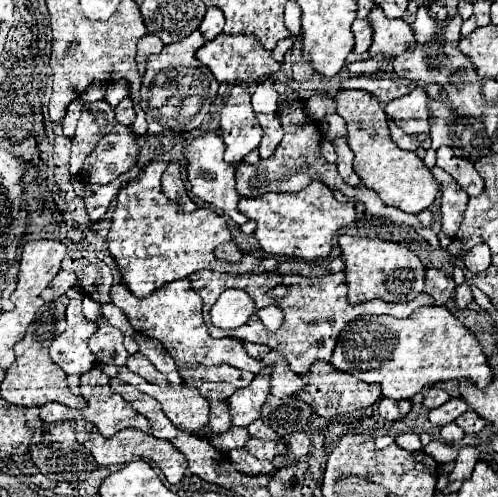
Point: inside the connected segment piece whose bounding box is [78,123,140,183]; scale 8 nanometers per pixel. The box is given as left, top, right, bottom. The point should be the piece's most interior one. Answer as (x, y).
(116, 152)

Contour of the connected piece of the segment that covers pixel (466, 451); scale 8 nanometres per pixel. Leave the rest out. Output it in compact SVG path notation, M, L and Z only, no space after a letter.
M462 447L456 461L454 461L454 471L448 475L450 481L464 481L472 475L472 469L476 461L480 459L480 451L476 447Z

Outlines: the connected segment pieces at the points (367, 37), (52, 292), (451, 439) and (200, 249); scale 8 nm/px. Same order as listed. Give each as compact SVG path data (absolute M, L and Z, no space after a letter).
M356 19L352 23L352 31L354 31L354 41L356 41L354 53L358 53L358 55L366 53L372 43L372 29L370 29L368 19Z
M60 271L50 285L42 291L44 301L56 301L60 295L64 295L70 287L76 285L76 273L74 271Z
M450 423L450 425L444 425L444 427L440 429L440 437L442 437L448 445L456 445L456 443L460 443L460 439L464 437L464 431L460 431L458 425Z
M166 161L148 163L142 169L140 179L130 181L118 193L112 227L108 231L110 255L116 259L124 283L136 297L148 297L158 287L184 279L200 269L242 273L242 265L224 263L214 255L216 245L230 241L230 229L220 213L212 209L182 213L166 195L162 195L160 179L166 167Z

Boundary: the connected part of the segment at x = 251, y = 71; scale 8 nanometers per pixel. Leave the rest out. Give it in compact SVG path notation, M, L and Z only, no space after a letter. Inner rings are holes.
M218 35L212 41L206 41L198 51L196 59L204 63L216 77L218 83L258 83L274 75L282 65L272 59L272 51L264 49L254 35Z

